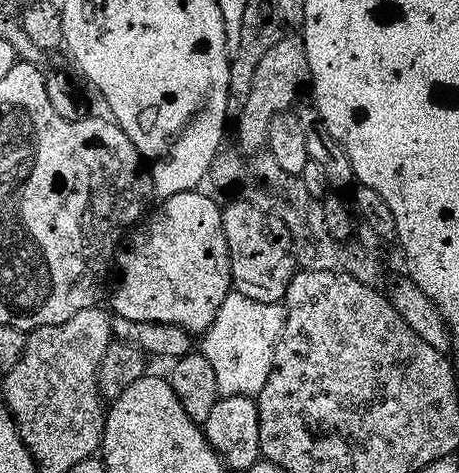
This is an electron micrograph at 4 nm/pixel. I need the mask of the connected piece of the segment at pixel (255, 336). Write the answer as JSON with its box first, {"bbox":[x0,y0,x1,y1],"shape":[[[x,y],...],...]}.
{"bbox":[199,291,284,396],"shape":[[[236,291],[227,295],[199,345],[200,354],[209,361],[216,374],[220,396],[258,396],[272,371],[276,341],[283,331],[284,317],[282,304],[253,301]]]}

